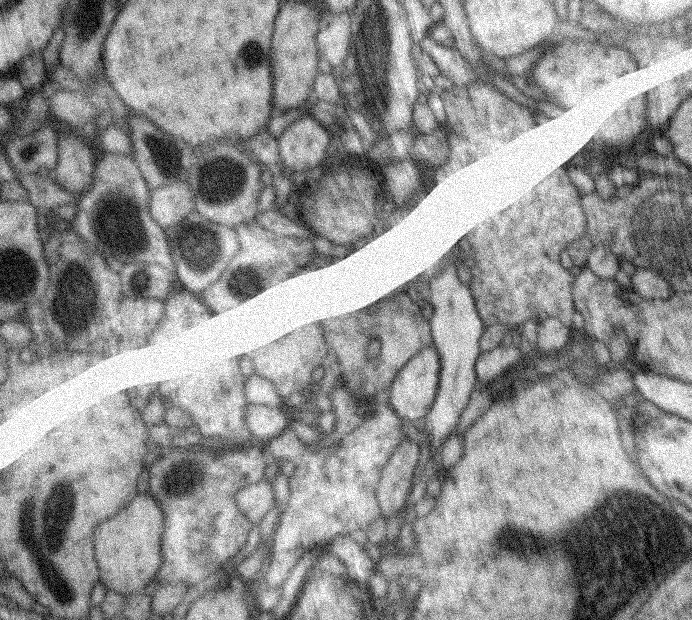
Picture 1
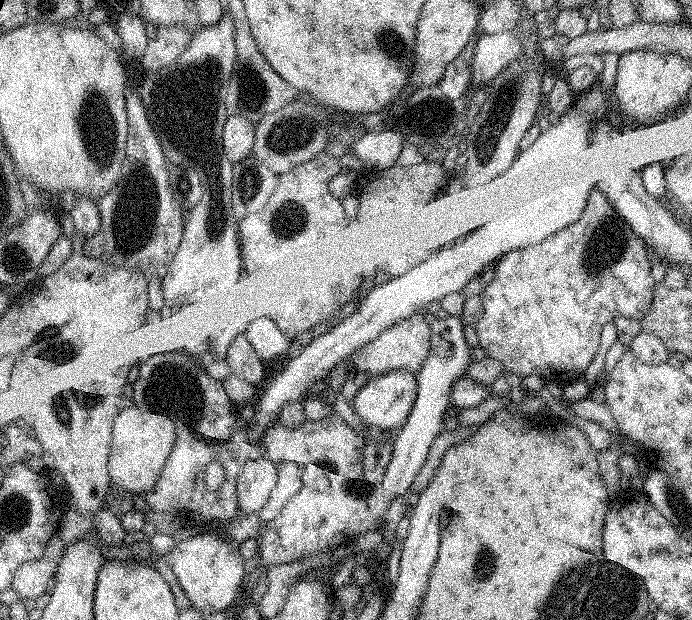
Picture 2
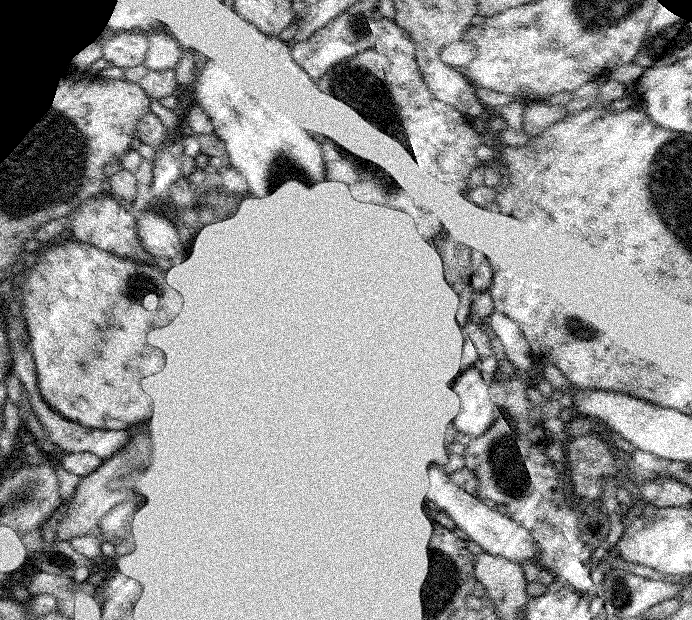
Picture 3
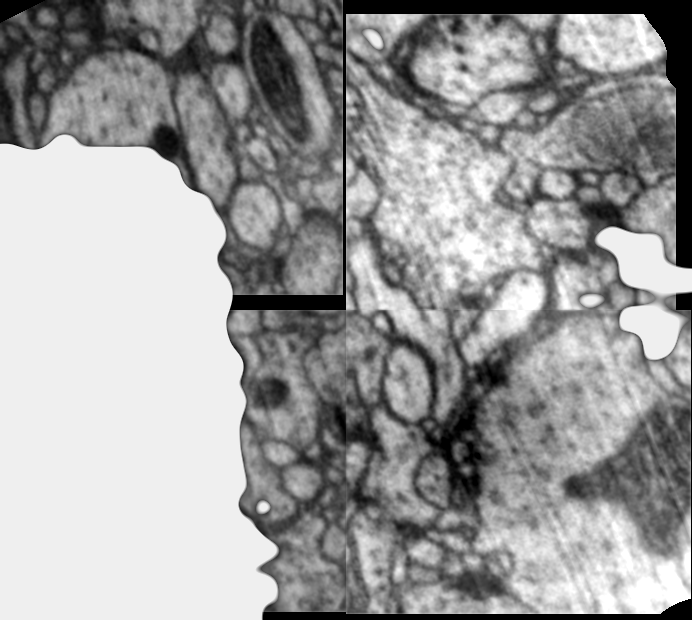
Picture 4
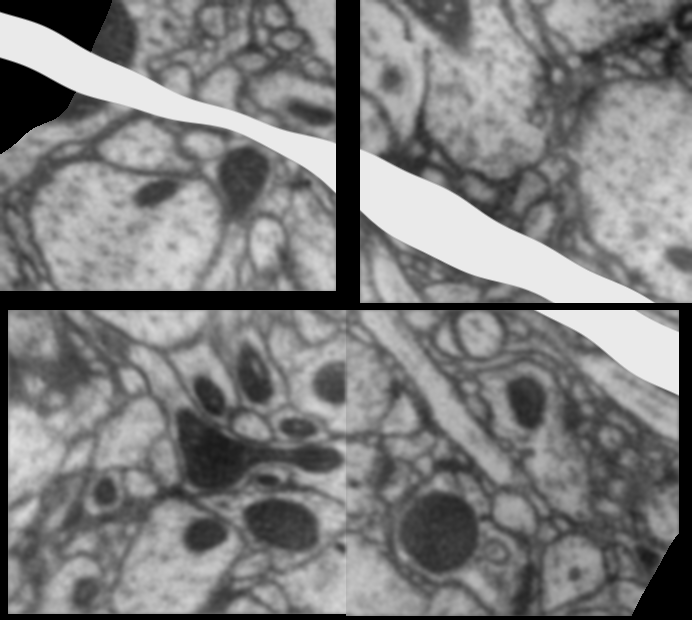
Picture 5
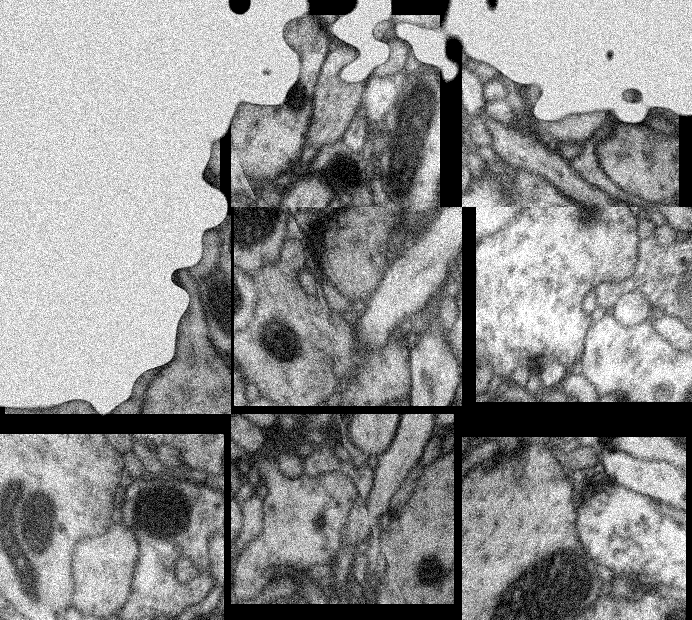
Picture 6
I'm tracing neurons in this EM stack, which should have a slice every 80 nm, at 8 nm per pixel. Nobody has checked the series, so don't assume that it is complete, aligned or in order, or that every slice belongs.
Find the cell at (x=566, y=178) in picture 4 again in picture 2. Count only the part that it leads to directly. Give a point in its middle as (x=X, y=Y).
(x=649, y=350)

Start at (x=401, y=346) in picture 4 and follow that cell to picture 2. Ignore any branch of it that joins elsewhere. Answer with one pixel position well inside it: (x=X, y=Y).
(x=387, y=403)

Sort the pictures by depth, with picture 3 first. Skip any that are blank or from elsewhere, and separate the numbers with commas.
3, 5, 2, 6, 1, 4

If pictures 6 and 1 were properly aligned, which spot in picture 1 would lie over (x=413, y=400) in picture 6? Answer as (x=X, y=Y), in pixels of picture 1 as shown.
(x=438, y=356)

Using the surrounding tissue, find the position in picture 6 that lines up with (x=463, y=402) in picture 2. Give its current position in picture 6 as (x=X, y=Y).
(x=438, y=423)

